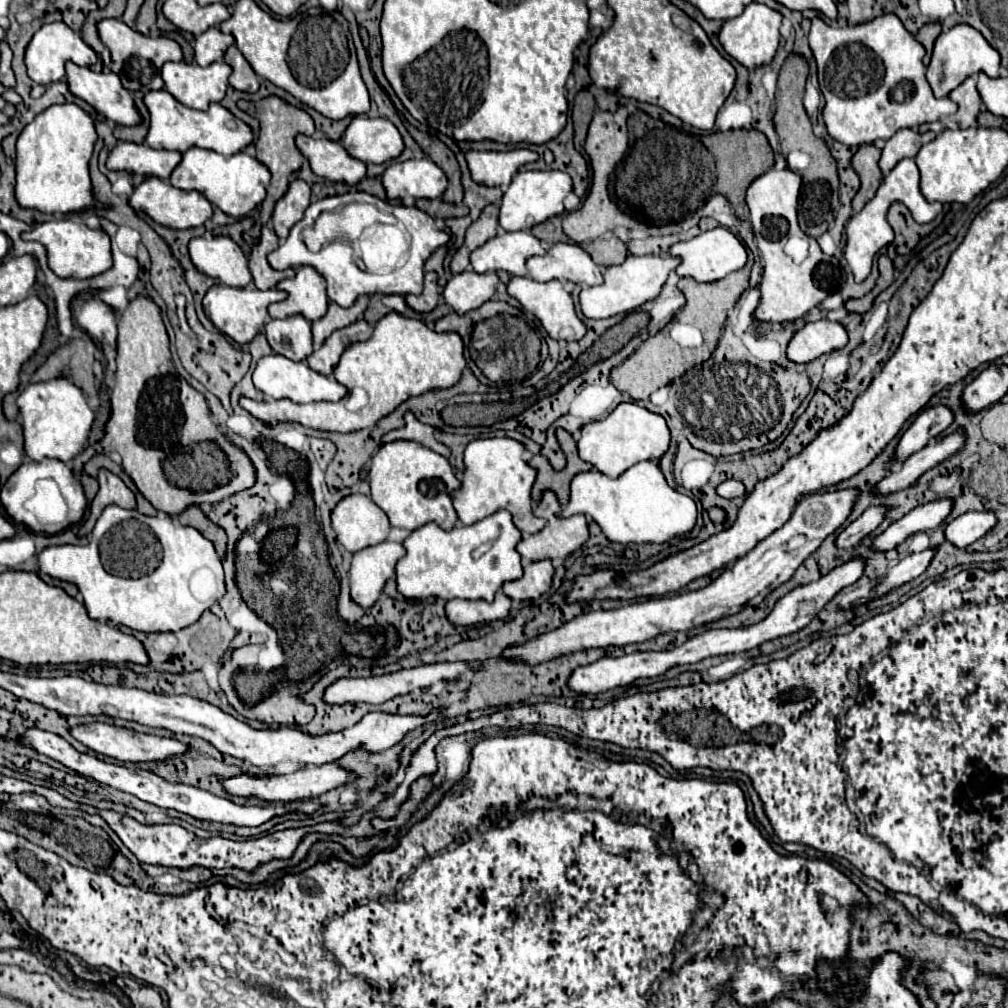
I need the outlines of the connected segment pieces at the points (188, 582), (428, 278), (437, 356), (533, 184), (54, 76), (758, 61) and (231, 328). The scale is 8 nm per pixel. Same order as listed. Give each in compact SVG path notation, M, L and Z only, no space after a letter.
M108 506L102 512L88 546L48 546L38 554L38 562L44 574L78 586L90 618L110 620L114 624L122 624L142 632L178 632L194 624L204 610L208 610L216 600L226 594L224 570L214 550L214 544L206 540L196 528L180 526L168 516L150 518L140 514L138 510L124 510L120 506Z
M428 272L424 276L424 292L420 296L406 296L406 304L416 312L430 312L438 304L438 276L436 272Z
M390 312L378 320L374 334L364 342L350 344L338 366L334 366L334 378L348 388L348 392L358 388L370 396L364 407L346 407L347 395L337 402L310 402L296 404L292 400L262 400L254 402L250 398L240 398L240 406L252 416L266 424L276 422L300 422L314 430L330 432L354 432L374 426L380 418L388 416L410 396L422 396L430 390L452 388L466 366L464 342L456 332L438 334L430 330L422 320L404 318L398 312Z
M536 170L536 172L518 172L512 178L512 184L504 192L500 206L500 226L508 232L524 230L542 224L552 216L564 214L564 198L572 192L572 178L560 170Z
M52 22L52 24L44 24L36 34L34 38L30 40L28 48L26 48L26 56L24 56L24 62L26 62L26 68L28 68L28 76L38 82L38 84L50 84L50 82L56 82L56 80L62 80L64 78L64 64L72 60L74 64L78 66L92 66L98 62L98 56L96 52L82 40L80 34L76 34L74 30L70 30L64 22Z
M752 2L746 6L746 10L740 16L724 22L720 30L720 44L740 64L744 64L746 68L756 68L756 66L768 64L774 58L778 42L780 42L780 24L782 24L780 12L768 8L766 4Z
M214 284L204 296L204 312L222 334L230 336L238 344L246 344L264 326L264 322L268 318L268 306L274 302L280 302L284 298L286 298L286 294L276 288L262 292L258 288L232 288L232 286Z

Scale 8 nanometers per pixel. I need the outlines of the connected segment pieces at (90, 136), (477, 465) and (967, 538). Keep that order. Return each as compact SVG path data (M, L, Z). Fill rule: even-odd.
M76 104L50 106L38 114L20 134L16 142L16 200L26 210L40 210L44 214L72 214L90 208L108 208L94 200L88 162L96 142L94 120Z
M484 438L484 440L472 440L466 450L464 450L464 478L460 482L460 488L454 490L452 494L452 502L454 508L458 512L458 518L462 520L462 524L474 524L498 510L508 510L514 516L514 524L524 532L524 534L536 534L538 530L542 530L542 526L546 522L542 522L540 518L536 518L532 514L532 498L530 498L530 490L534 486L536 480L536 470L524 460L524 452L526 446L518 440L512 438Z
M972 510L946 524L946 538L958 548L966 548L968 544L976 542L986 532L990 532L996 526L996 522L998 518L994 512Z

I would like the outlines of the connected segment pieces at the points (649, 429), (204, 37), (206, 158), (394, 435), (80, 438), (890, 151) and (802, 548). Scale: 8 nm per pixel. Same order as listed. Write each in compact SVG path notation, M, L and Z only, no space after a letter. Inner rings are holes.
M620 404L606 420L586 424L582 428L582 438L578 440L580 458L590 462L608 478L618 478L630 466L642 460L658 462L662 454L666 454L668 446L670 430L666 426L666 420L658 414L648 412L646 408L640 408L638 404Z
M210 28L204 34L200 34L196 38L194 44L194 52L196 52L196 62L200 66L208 66L216 60L222 60L224 52L228 50L228 46L234 44L234 36L220 32L218 28Z
M188 148L182 154L182 162L174 168L170 184L180 190L198 190L224 214L242 218L252 208L256 208L266 198L266 186L270 182L270 170L246 152L238 152L230 158L224 158L218 152L204 148Z
M406 412L406 414L404 414L404 420L406 420L406 426L400 428L400 430L388 432L388 434L382 438L380 446L386 444L386 442L394 442L394 440L412 440L412 442L418 442L418 444L422 444L422 446L426 446L426 448L442 454L444 458L450 458L450 450L448 450L442 442L438 442L438 440L434 438L434 428L432 428L432 426L422 424L412 412Z
M56 378L50 382L30 384L18 396L18 406L26 440L24 450L30 460L38 462L44 458L56 458L60 462L70 462L84 450L94 420L94 412L90 410L82 390L74 386L74 382L70 382L68 378Z
M910 128L898 130L890 140L886 140L886 146L884 146L882 158L880 158L880 170L884 174L888 174L902 158L914 158L918 154L918 150L934 138L936 138L934 132L920 134Z
M856 488L810 494L808 498L798 502L790 520L782 528L774 530L752 552L748 552L744 558L736 560L732 568L724 570L706 588L686 592L686 594L676 594L676 596L650 598L650 600L634 602L630 606L622 606L616 610L600 610L600 612L590 612L590 614L578 616L572 622L566 622L562 628L546 632L524 646L504 650L504 658L508 658L508 656L524 658L528 664L538 664L538 662L546 662L546 660L552 660L562 654L576 652L576 650L646 642L650 638L656 638L662 632L702 628L704 624L716 622L724 616L738 614L746 606L756 606L774 588L788 582L794 576L794 572L798 570L798 566L810 554L814 554L820 548L820 544L846 522L858 496L860 496L860 490L856 490Z

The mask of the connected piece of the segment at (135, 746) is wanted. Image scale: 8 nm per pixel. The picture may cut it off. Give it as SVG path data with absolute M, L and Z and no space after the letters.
M88 722L88 724L80 724L80 726L72 726L70 734L82 742L84 746L92 748L98 754L104 756L112 756L120 762L148 762L148 760L166 760L174 754L182 754L188 748L178 742L176 738L160 738L160 736L150 736L150 734L142 734L130 728L120 728L114 724L100 724L100 722Z

